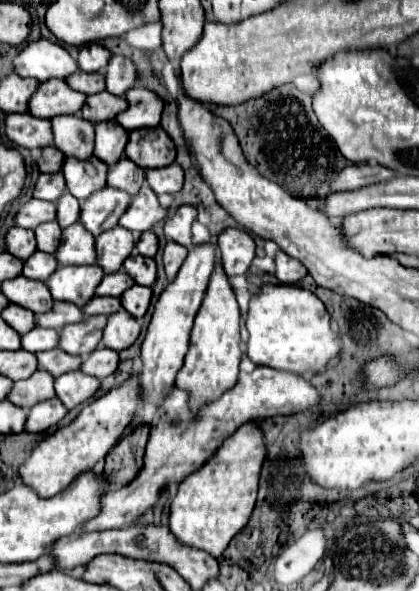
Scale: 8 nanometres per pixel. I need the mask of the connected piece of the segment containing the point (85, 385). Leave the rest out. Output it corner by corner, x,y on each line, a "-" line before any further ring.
82,371
64,373
54,381
56,397
64,403
66,409
74,409
76,405
90,399
96,393
98,385
100,385
98,379
94,379
90,375
84,375

